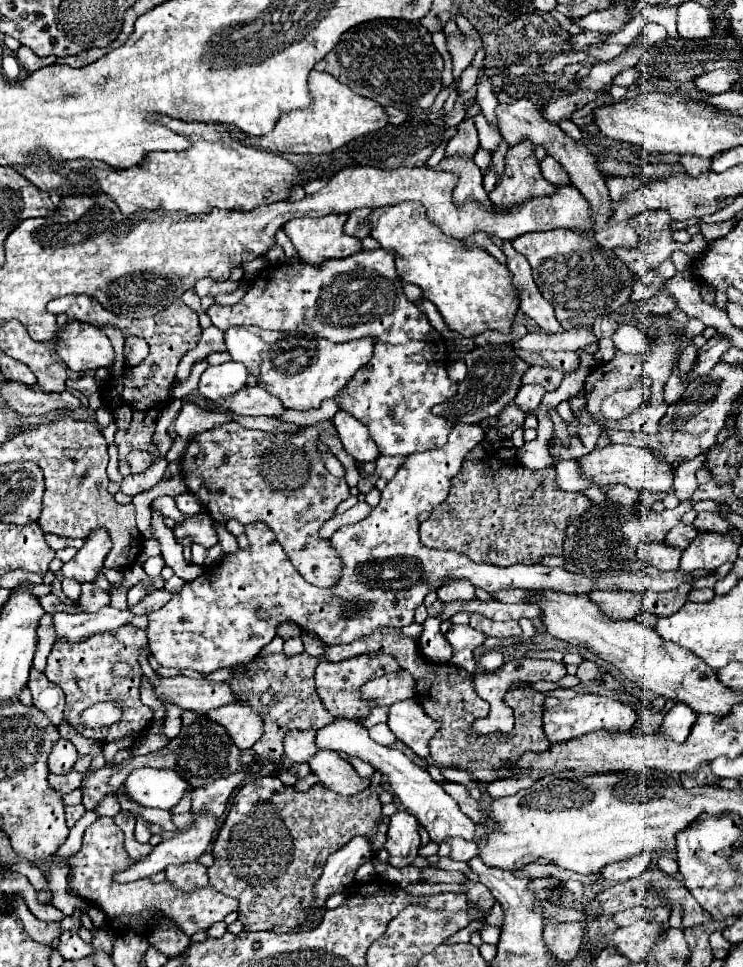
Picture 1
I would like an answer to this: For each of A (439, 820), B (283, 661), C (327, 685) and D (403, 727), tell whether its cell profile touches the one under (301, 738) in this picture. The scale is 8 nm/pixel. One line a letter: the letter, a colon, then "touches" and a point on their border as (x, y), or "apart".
A: touches (315, 741)
B: touches (294, 729)
C: apart
D: apart

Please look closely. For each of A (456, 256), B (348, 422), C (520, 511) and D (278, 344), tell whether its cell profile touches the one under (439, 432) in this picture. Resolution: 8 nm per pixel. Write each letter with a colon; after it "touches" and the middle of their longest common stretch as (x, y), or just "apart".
A: touches (395, 261)
B: touches (364, 425)
C: apart
D: touches (316, 336)

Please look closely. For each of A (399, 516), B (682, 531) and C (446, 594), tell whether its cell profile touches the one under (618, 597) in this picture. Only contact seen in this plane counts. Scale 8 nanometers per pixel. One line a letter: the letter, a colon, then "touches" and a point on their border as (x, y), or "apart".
A: touches (616, 589)
B: apart
C: apart

